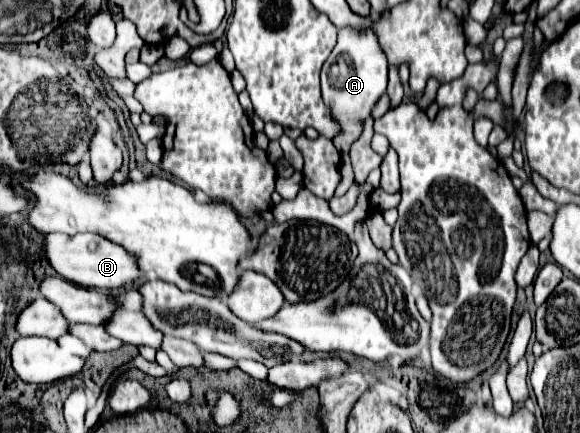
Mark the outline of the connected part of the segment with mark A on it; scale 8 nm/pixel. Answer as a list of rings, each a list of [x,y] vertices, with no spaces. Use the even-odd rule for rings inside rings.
[[[348,29],[338,31],[338,43],[322,69],[322,99],[328,105],[330,117],[340,125],[340,133],[332,139],[334,147],[346,155],[352,143],[362,135],[364,121],[372,117],[376,101],[384,95],[388,81],[388,61],[380,51],[378,39],[372,31],[358,33]]]

